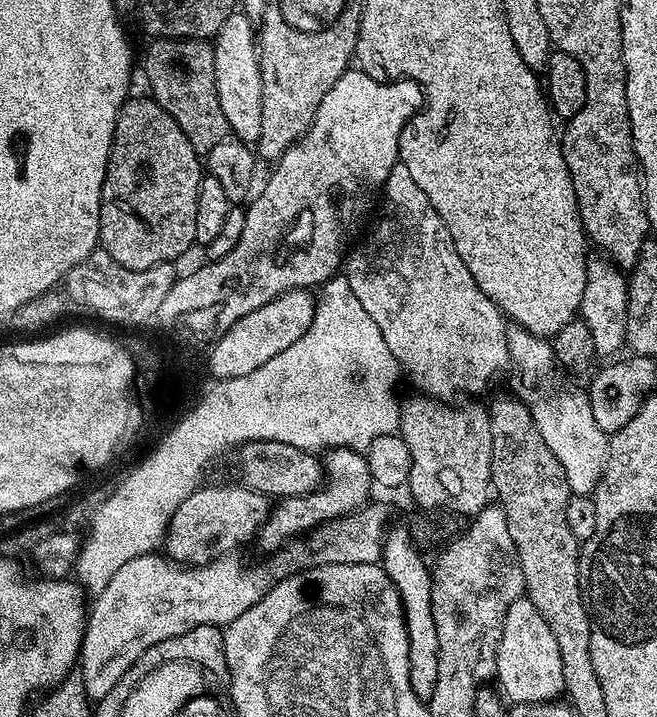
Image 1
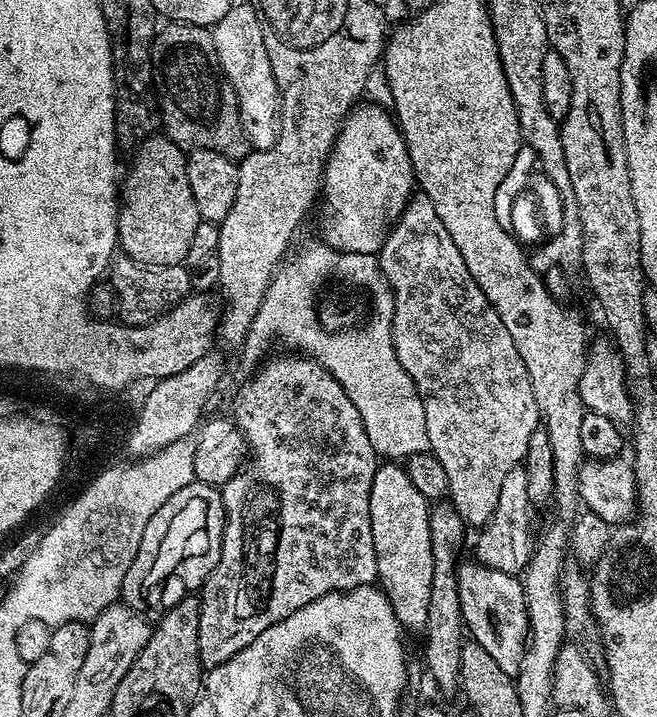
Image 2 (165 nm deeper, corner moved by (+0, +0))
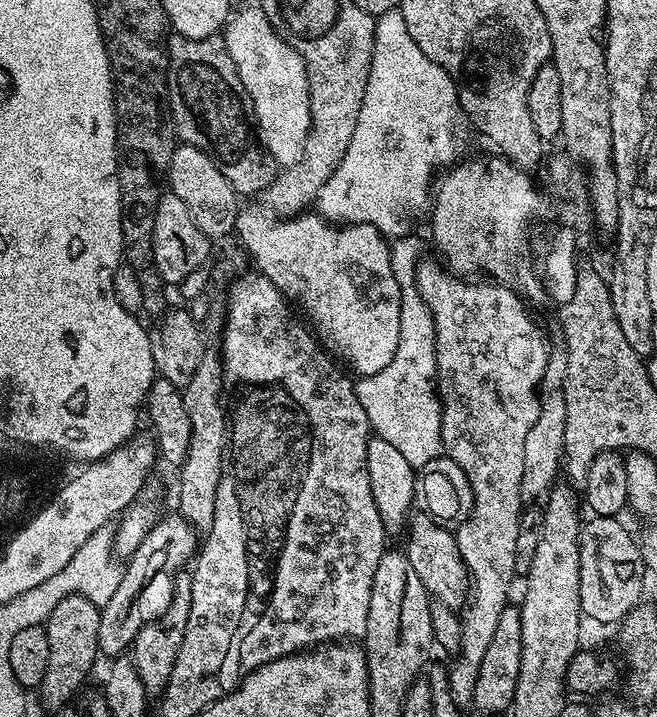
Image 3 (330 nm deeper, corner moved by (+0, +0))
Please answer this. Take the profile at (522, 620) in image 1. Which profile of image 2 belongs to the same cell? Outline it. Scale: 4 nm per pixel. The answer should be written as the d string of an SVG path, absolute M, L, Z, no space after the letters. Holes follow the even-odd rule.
M471 562L461 563L456 569L458 578L458 590L460 591L460 605L462 606L462 618L467 635L478 646L494 658L506 674L515 677L520 670L520 663L524 657L524 646L528 643L528 611L526 610L526 594L524 593L524 581L519 575L511 576L502 570L488 568L485 564Z

